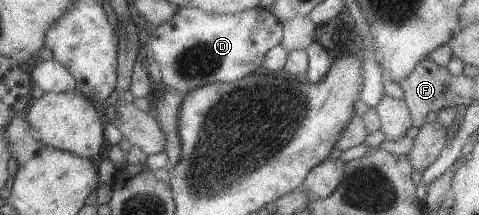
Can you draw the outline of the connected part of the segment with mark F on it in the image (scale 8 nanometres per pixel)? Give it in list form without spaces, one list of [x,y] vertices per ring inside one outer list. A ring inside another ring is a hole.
[[[424,58],[421,62],[418,62],[410,75],[397,83],[404,93],[402,100],[407,107],[412,126],[420,128],[428,114],[438,114],[440,110],[446,110],[448,106],[458,106],[458,102],[448,101],[446,97],[447,85],[450,83],[450,86],[452,86],[454,77],[444,67],[440,68],[434,62],[431,62],[429,58]]]

